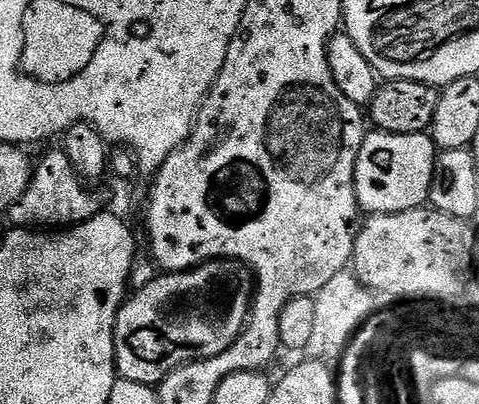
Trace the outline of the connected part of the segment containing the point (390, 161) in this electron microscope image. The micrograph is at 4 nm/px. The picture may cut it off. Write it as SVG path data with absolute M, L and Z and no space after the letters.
M369 131L355 165L357 204L366 214L402 213L422 208L437 174L439 150L428 132L399 135Z

